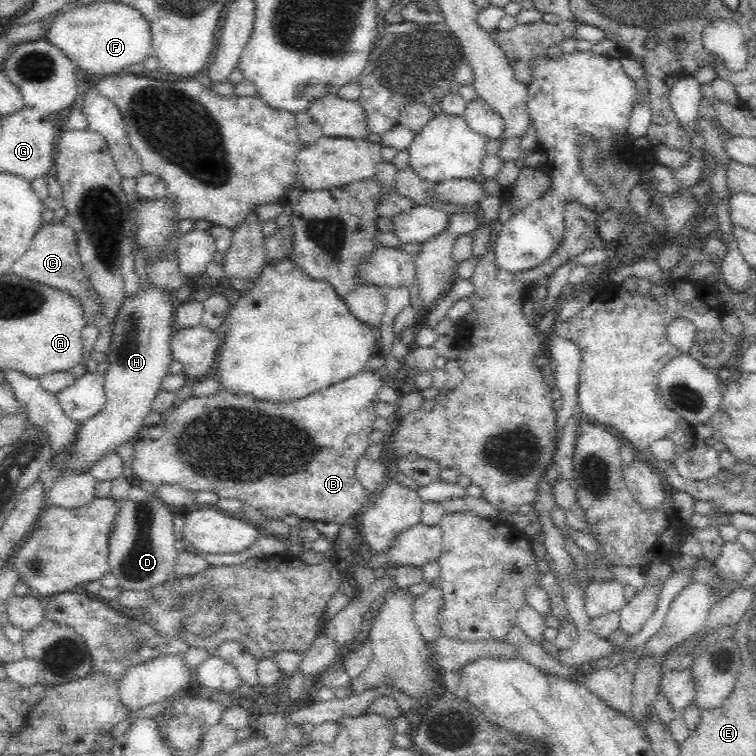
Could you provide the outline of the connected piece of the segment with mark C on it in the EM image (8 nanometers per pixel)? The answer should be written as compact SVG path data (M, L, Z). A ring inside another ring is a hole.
M54 219L52 222L40 225L38 232L32 239L30 249L22 256L22 260L18 260L13 267L13 275L30 280L34 284L54 288L76 298L81 303L87 324L96 326L95 317L105 317L104 305L102 305L96 289L92 287L92 282L84 271L74 229L70 228L63 220Z

